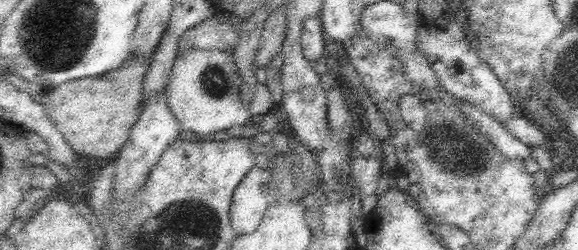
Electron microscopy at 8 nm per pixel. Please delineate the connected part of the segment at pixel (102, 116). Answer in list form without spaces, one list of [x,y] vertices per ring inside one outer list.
[[[150,58],[126,59],[122,66],[98,77],[80,78],[49,90],[44,109],[79,157],[112,160],[126,144],[144,105],[144,82]]]

